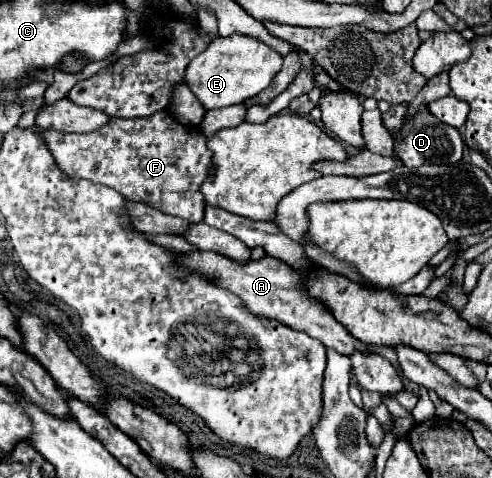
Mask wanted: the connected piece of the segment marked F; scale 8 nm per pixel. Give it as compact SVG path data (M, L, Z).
M169 111L133 121L111 117L107 125L91 133L41 131L41 137L45 137L45 145L49 145L57 167L69 173L69 177L107 185L129 201L153 205L161 213L181 217L189 223L203 221L205 203L199 187L211 167L207 137L199 127L181 125Z

